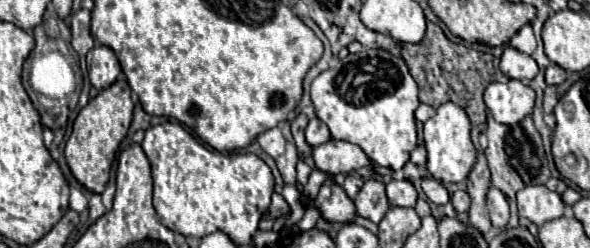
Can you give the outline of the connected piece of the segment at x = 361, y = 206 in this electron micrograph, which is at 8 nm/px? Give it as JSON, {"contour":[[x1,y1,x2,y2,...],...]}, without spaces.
{"contour":[[366,181,360,193,354,197,356,213,372,223,380,223,380,219,388,211,388,199,384,193,384,183,380,181]]}

